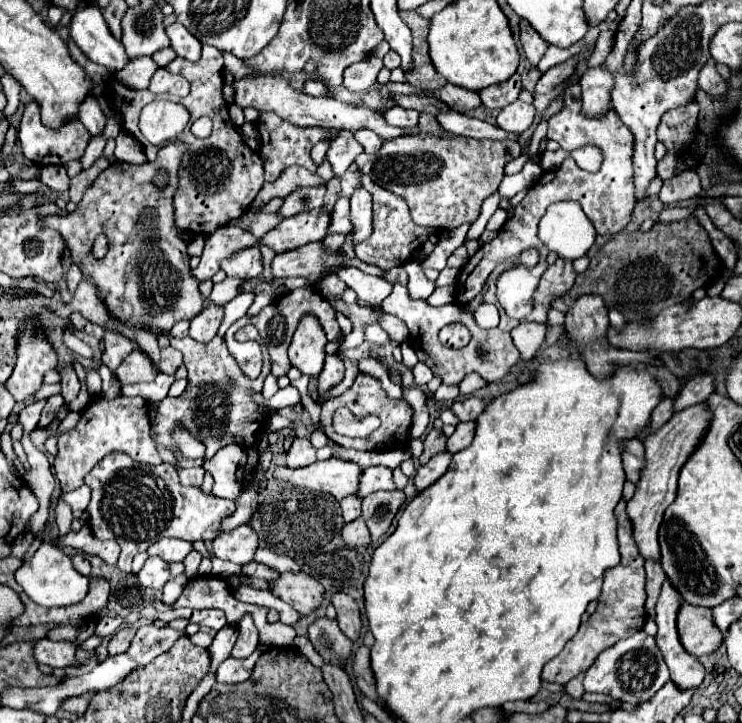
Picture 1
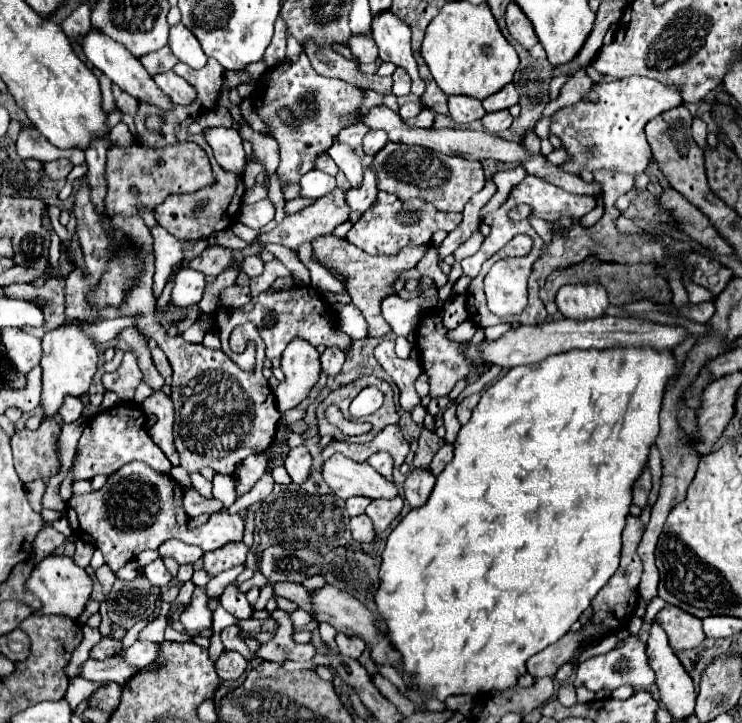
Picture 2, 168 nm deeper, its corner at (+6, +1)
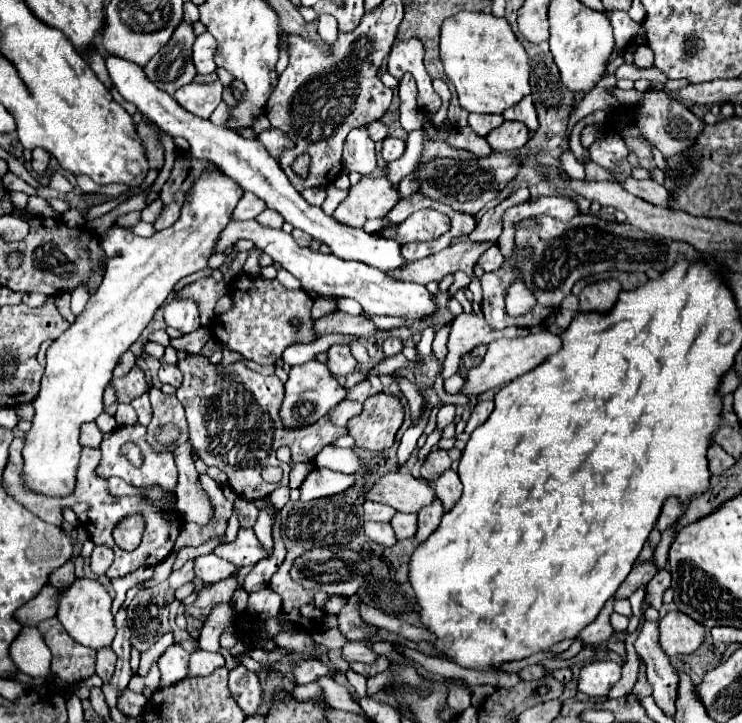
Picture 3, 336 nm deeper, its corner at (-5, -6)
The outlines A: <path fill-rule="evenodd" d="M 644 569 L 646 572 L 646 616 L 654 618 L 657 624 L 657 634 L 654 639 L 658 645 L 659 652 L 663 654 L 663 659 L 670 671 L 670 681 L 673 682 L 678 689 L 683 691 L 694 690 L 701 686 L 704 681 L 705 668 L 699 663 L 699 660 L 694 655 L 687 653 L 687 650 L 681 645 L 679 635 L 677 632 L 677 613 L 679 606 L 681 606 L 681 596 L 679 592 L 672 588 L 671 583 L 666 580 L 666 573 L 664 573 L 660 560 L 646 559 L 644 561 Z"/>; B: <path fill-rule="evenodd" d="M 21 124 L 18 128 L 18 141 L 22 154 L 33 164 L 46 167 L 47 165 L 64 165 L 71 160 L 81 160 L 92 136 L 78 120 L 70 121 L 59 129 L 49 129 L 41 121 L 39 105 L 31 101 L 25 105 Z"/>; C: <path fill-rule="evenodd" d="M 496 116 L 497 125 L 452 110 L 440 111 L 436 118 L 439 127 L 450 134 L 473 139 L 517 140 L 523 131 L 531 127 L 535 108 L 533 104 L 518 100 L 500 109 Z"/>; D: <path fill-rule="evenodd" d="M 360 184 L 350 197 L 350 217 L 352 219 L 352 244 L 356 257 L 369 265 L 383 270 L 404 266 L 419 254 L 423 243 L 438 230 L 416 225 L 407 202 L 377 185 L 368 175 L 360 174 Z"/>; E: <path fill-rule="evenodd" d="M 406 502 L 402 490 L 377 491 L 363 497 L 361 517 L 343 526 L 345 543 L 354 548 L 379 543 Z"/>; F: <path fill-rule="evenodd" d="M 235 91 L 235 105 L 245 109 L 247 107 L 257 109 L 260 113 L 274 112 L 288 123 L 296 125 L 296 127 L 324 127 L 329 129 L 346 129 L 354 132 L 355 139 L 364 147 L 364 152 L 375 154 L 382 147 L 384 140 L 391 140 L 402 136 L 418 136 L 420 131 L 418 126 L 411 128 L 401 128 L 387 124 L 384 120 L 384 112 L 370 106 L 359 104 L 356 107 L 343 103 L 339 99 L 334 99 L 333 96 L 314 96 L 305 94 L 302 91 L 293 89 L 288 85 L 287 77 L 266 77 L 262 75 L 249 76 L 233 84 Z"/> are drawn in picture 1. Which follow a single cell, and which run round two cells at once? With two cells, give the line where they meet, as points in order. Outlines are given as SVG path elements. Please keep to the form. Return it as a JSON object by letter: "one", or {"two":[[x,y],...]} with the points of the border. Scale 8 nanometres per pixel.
{"A":{"two":[[665,579],[655,603],[654,618]]},"B":"one","C":{"two":[[495,126],[499,126],[504,131],[513,132],[517,136]]},"D":{"two":[[359,184],[371,195],[372,229],[368,237],[353,245]]},"E":{"two":[[362,516],[368,530],[373,543]]},"F":{"two":[[354,132],[359,128],[369,128],[383,140]]}}

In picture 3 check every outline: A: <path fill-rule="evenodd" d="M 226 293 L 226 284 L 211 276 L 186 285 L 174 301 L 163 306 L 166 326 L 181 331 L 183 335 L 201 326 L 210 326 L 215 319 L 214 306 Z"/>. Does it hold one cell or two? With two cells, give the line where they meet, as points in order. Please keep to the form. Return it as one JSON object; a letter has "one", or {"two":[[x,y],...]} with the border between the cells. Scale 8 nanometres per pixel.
{"A":{"two":[[177,298],[190,298],[196,304],[201,325]]}}

